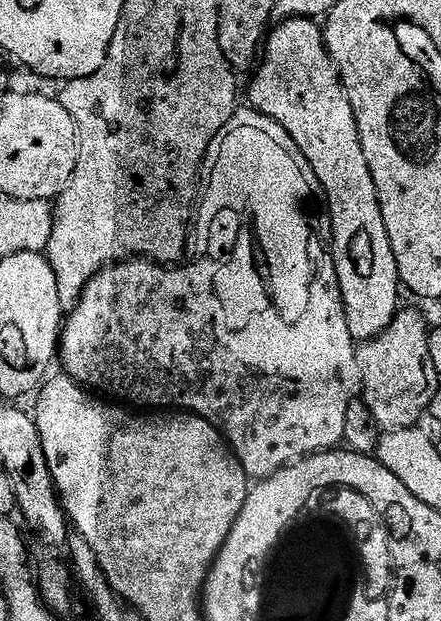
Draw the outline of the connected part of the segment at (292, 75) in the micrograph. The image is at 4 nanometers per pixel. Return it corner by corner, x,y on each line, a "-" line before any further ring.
299,17
296,21
287,21
284,25
273,29
266,38
261,64
254,70
256,73
251,81
250,104
268,113
274,121
282,123
285,131
291,133
299,150
309,159
323,188
323,196
326,197
331,241
335,244
335,252
333,252
335,270
339,280
339,290
343,296
343,314
347,317
347,326
352,337
369,339
378,336
394,320
394,315
400,308
401,282
397,259
389,243
389,231
385,231
385,219
381,215
377,187
373,183
373,175
365,159
365,151
361,151
357,119
353,115
353,107
347,98
347,91
339,80
339,70
331,60
330,53
327,52
322,28

